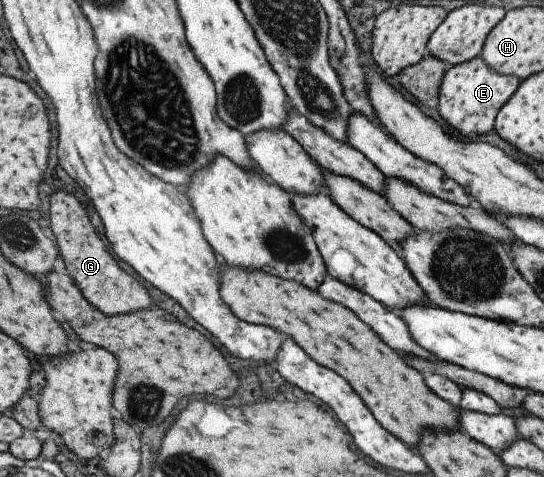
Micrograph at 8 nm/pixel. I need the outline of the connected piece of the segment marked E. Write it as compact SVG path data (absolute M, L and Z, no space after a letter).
M478 55L470 61L449 66L442 76L435 109L440 117L454 127L466 139L484 135L493 128L493 121L499 109L516 91L520 81L514 76L494 73Z

